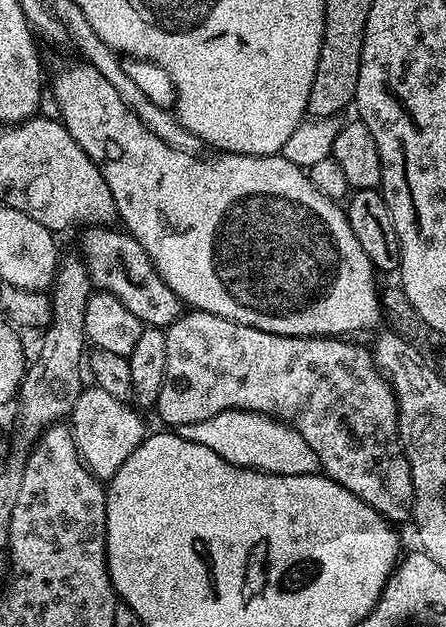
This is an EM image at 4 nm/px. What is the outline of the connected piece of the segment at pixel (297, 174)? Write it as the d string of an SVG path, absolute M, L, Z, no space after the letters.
M77 63L71 69L66 69L54 81L54 93L52 93L53 101L58 105L60 120L66 129L72 135L72 139L76 139L76 143L88 155L88 159L92 159L92 163L96 163L96 167L100 171L100 175L104 175L104 183L108 183L108 191L112 191L112 199L118 208L118 217L124 226L125 232L130 233L138 240L140 247L144 247L144 251L148 251L148 255L152 259L152 263L156 267L156 271L164 279L164 283L168 283L168 287L172 287L172 291L180 298L190 309L199 309L200 311L208 311L212 315L220 315L224 319L232 319L236 323L244 323L248 327L256 327L260 331L268 331L276 335L284 335L285 337L342 337L343 335L354 335L350 333L358 333L361 329L370 329L379 320L384 317L384 310L380 304L379 286L374 286L374 276L376 270L373 263L368 259L368 255L364 255L364 247L360 247L360 243L356 240L356 235L352 232L352 227L346 218L345 208L339 202L328 199L328 195L320 195L320 191L316 191L316 187L312 184L309 176L296 163L292 163L287 157L281 155L271 155L269 157L253 157L247 153L222 153L221 155L212 155L216 157L194 157L193 152L177 149L168 143L164 143L164 139L155 137L153 131L138 118L136 114L128 107L128 103L124 103L124 99L120 99L116 87L112 87L112 83L108 83L108 79L104 79L104 75L100 75L100 71L96 71L96 67L85 63Z

